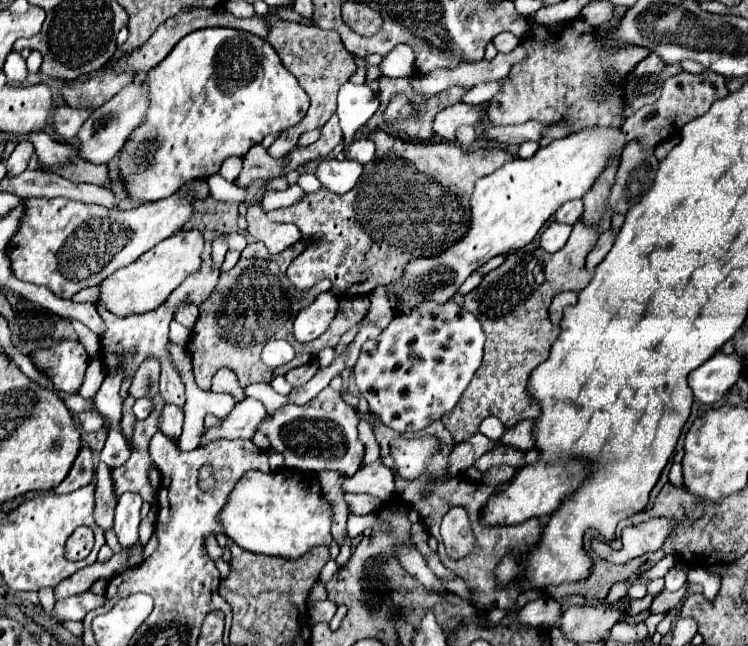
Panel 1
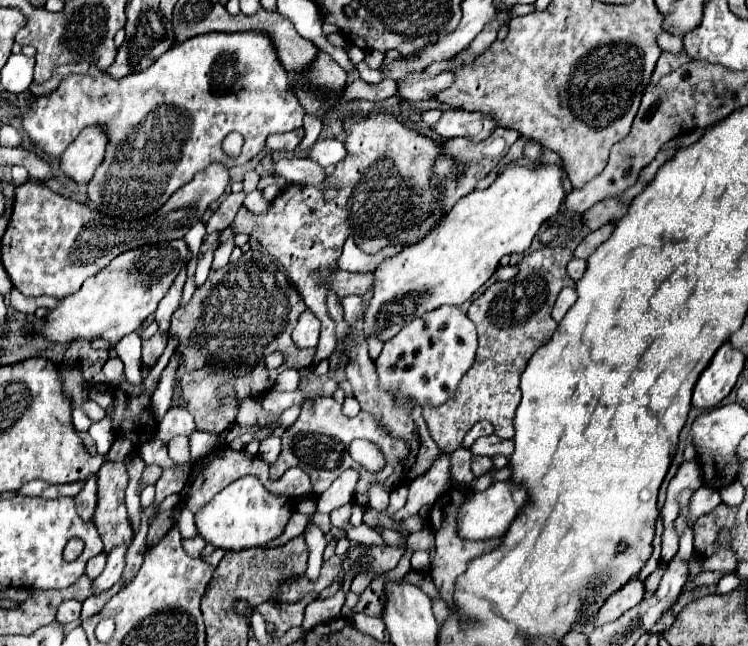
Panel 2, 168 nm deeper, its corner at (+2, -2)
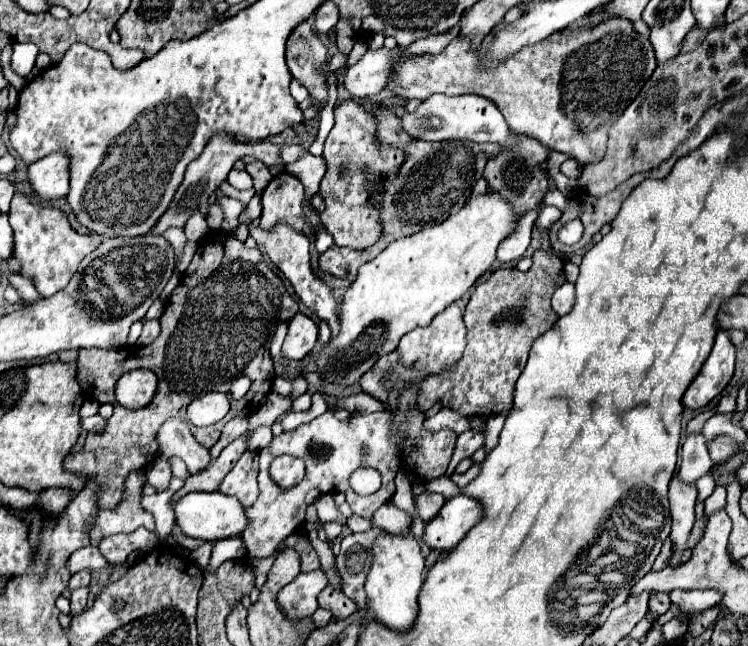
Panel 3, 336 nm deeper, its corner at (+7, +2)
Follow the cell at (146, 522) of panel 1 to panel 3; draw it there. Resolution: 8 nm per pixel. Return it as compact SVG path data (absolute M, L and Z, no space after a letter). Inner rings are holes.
M156 458L150 466L148 466L148 470L146 470L146 480L148 480L148 484L152 484L152 486L156 486L158 488L158 492L162 492L164 488L168 488L168 482L170 482L170 478L172 478L172 474L170 474L170 462L164 458Z

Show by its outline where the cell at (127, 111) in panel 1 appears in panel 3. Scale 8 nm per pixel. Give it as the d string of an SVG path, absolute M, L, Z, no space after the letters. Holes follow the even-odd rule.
M50 154L28 166L28 182L42 200L54 200L68 194L68 156Z

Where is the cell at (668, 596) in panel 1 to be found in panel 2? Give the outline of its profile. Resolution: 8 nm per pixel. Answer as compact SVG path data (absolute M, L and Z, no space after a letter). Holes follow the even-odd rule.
M705 571L701 572L693 579L691 578L691 576L689 576L687 579L687 583L692 582L695 587L700 586L714 587L725 574L729 574L729 572Z

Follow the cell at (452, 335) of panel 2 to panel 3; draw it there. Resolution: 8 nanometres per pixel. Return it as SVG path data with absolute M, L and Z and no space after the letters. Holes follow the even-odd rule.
M450 304L428 326L414 328L412 332L408 332L400 340L396 350L402 356L402 364L420 366L432 376L432 374L438 374L442 370L442 366L450 366L454 362L458 362L464 348L466 348L466 326L462 322L462 310L456 304Z

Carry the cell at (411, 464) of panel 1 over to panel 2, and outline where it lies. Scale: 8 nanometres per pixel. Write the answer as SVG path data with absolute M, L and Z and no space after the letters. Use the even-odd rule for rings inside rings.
M319 396L315 400L307 400L301 408L301 414L299 418L283 432L281 436L281 442L283 442L283 450L281 450L281 456L277 460L275 466L271 466L271 476L277 478L281 476L287 468L293 468L293 466L299 466L303 468L309 476L311 476L311 482L313 482L313 494L323 494L331 482L347 468L355 468L361 478L359 478L359 490L355 490L355 500L361 504L361 507L367 507L368 498L367 490L369 489L369 482L379 482L389 492L393 491L403 481L403 470L401 468L401 460L405 459L409 452L409 445L402 438L393 438L393 436L387 436L377 420L367 414L367 412L359 412L355 418L347 418L343 416L341 412L341 404L335 402L331 396ZM353 438L365 438L365 440L373 440L379 450L383 452L386 466L379 472L369 472L365 470L363 472L363 466L359 466L351 456L349 456L349 442Z

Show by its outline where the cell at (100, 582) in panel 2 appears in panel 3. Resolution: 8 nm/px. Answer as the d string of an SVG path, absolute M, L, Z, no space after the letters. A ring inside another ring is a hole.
M88 588L74 590L70 596L70 616L76 616L82 610L86 610L86 600L88 600Z

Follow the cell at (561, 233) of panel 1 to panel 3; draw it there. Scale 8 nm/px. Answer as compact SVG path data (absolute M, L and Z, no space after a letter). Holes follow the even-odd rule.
M542 206L542 210L540 210L534 226L538 230L548 230L560 216L562 216L562 212L556 206Z

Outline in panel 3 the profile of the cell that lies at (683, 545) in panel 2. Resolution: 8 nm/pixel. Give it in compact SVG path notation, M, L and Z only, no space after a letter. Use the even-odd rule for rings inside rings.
M702 432L698 434L688 434L686 442L682 446L682 464L680 464L680 478L682 480L698 480L704 476L712 466L712 460L706 450L706 440Z

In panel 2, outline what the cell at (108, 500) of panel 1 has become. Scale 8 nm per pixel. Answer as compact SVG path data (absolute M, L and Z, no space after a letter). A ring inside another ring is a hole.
M89 476L83 490L75 496L75 506L85 522L93 520L93 512L97 508L97 476Z

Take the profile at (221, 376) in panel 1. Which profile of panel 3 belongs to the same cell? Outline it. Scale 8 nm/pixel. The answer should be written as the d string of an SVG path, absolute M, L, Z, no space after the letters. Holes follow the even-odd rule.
M234 418L234 420L230 420L230 422L224 426L224 430L222 430L220 440L210 448L210 456L212 456L212 458L218 458L218 454L220 454L232 440L236 440L240 434L244 434L246 428L248 428L248 420L246 420L246 418Z

